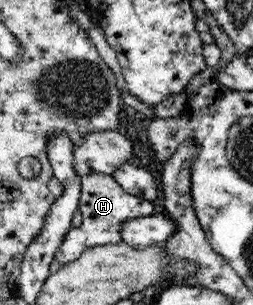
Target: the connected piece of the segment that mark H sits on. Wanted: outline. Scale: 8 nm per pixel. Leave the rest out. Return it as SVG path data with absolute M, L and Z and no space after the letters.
M99 173L82 177L79 211L82 213L83 223L65 235L63 243L55 254L54 258L61 265L75 261L86 249L120 243L125 223L155 213L152 201L145 201L134 194L126 193L113 176Z

